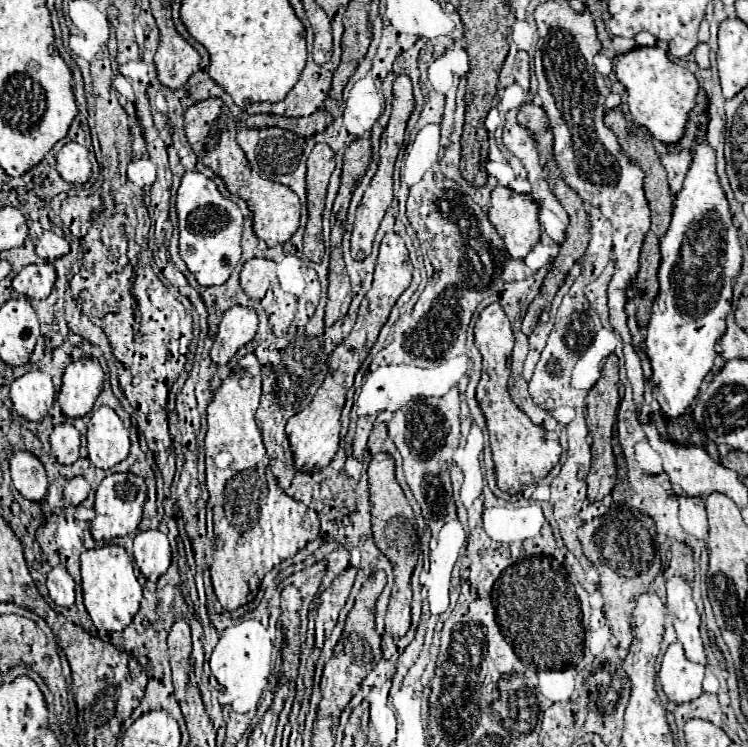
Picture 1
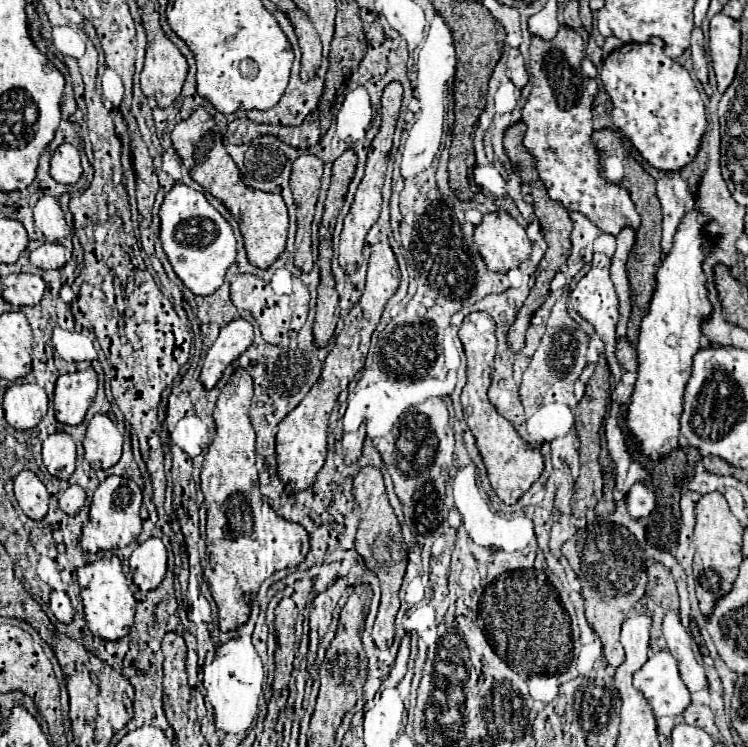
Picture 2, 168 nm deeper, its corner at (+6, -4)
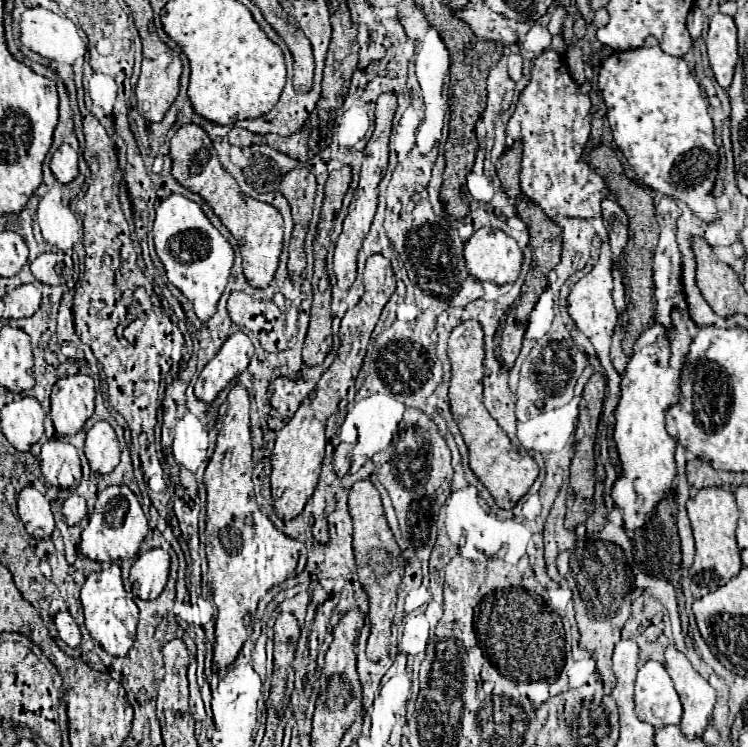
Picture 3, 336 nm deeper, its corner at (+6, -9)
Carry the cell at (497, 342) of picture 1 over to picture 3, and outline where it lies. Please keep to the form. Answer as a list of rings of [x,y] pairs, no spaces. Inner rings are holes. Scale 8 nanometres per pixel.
[[[466,320],[458,324],[448,338],[448,360],[452,364],[452,378],[448,388],[450,412],[458,422],[460,434],[468,446],[470,470],[478,476],[478,480],[488,488],[494,502],[510,510],[532,486],[538,476],[538,466],[532,456],[522,454],[512,448],[510,438],[498,426],[498,422],[488,414],[482,402],[482,378],[484,378],[484,332],[476,320]]]

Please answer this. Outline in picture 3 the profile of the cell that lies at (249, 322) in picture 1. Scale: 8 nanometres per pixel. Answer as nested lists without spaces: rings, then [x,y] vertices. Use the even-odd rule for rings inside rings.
[[[236,332],[234,336],[230,336],[220,348],[220,352],[200,372],[194,386],[196,398],[200,402],[212,404],[218,392],[248,368],[252,354],[254,346],[244,332]]]

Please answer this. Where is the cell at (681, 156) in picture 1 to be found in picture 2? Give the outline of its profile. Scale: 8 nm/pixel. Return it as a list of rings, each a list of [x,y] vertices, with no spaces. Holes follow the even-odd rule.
[[[668,173],[662,179],[658,179],[658,199],[662,205],[662,255],[668,253],[672,247],[672,237],[676,233],[676,227],[682,219],[682,215],[690,209],[690,195],[688,195],[688,183],[678,173]]]

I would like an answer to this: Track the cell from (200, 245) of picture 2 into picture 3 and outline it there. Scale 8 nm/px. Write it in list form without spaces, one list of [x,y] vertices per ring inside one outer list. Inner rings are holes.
[[[180,194],[168,196],[156,208],[156,220],[152,232],[154,232],[156,254],[166,270],[166,278],[188,298],[196,316],[202,322],[210,320],[214,316],[216,304],[226,288],[230,268],[234,264],[232,246],[210,224],[202,208]]]

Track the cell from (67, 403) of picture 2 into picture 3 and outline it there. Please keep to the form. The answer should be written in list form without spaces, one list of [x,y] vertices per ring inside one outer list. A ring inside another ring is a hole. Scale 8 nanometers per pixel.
[[[86,374],[64,376],[52,386],[52,422],[60,436],[72,436],[82,430],[94,412],[94,380]]]

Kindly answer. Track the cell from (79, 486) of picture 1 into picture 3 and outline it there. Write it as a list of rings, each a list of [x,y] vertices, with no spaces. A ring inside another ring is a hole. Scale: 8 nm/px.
[[[72,494],[64,504],[62,504],[62,514],[68,526],[80,524],[80,520],[86,516],[86,500],[80,498],[78,494]]]

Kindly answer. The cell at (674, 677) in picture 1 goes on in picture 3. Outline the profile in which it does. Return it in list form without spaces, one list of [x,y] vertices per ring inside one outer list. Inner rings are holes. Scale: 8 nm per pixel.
[[[648,660],[636,678],[636,714],[640,720],[662,728],[668,724],[680,724],[682,704],[672,686],[672,680],[664,664]]]

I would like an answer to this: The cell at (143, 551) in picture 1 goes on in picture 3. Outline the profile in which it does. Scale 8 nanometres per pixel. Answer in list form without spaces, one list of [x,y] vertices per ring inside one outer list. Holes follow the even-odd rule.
[[[162,548],[148,550],[138,556],[130,568],[132,594],[140,600],[154,600],[162,594],[170,572],[170,556]]]

